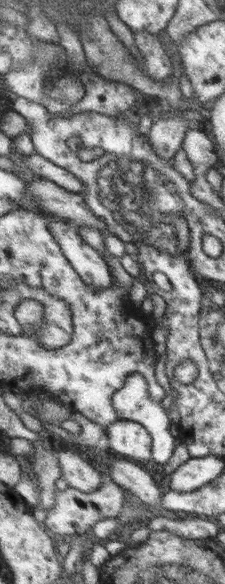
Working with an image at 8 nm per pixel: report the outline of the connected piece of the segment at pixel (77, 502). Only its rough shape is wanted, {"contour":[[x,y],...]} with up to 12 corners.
{"contour":[[58,482],[44,524],[58,537],[91,533],[119,517],[122,487],[92,492]]}

